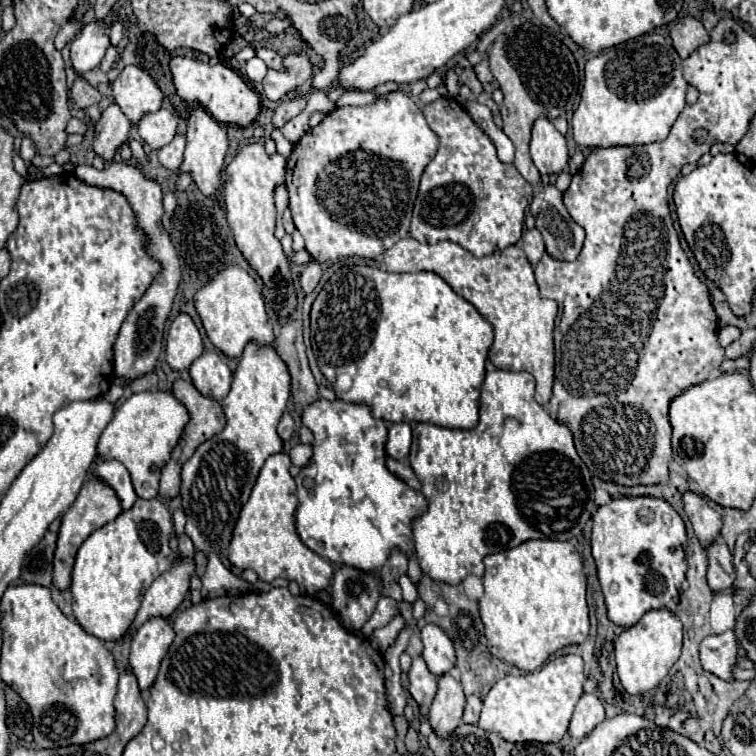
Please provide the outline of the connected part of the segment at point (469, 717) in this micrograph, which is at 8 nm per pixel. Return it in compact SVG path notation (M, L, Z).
M470 695L466 699L466 709L464 709L464 717L462 721L464 723L478 723L478 717L480 717L480 711L482 711L482 699L476 697L476 695Z

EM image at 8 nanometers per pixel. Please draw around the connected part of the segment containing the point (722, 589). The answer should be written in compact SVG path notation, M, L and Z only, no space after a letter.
M722 539L708 545L708 585L718 593L732 593L736 583L736 569L732 565L732 555Z

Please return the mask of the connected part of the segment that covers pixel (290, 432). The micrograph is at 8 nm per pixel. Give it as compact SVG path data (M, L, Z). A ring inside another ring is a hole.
M286 411L278 423L278 435L282 437L282 441L290 441L296 433L296 423L292 419L292 415Z

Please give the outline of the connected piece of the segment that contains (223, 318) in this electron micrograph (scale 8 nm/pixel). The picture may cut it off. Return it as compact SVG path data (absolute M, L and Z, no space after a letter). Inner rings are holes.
M238 265L224 267L208 283L204 283L196 291L194 305L196 305L196 311L202 319L202 325L206 329L208 339L226 357L240 357L246 343L252 341L252 339L258 341L258 343L272 343L274 341L272 319L266 313L266 303L262 299L260 287L258 287L256 279L250 277L248 271L244 271ZM256 311L258 311L258 315L256 315Z

